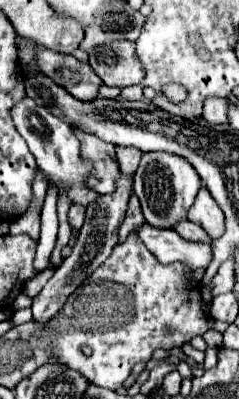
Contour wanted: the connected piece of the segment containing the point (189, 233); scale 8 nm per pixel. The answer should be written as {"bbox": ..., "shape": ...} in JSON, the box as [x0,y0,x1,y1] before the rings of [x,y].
{"bbox":[172,220,210,242],"shape":[[[186,220],[186,222],[178,222],[178,226],[176,228],[172,228],[172,230],[176,230],[178,234],[182,234],[182,238],[186,238],[186,240],[194,240],[194,242],[210,242],[210,238],[208,238],[208,234],[198,226],[198,224],[192,224],[190,220]]]}

